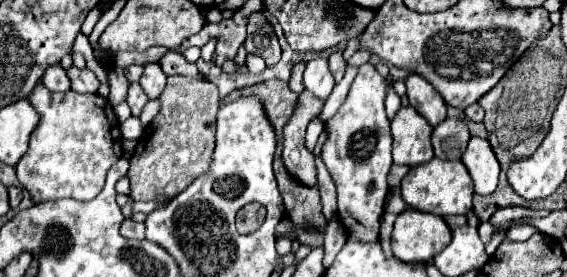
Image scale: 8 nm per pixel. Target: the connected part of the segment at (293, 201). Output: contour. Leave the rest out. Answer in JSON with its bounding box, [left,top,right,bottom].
[275,142,327,226]

